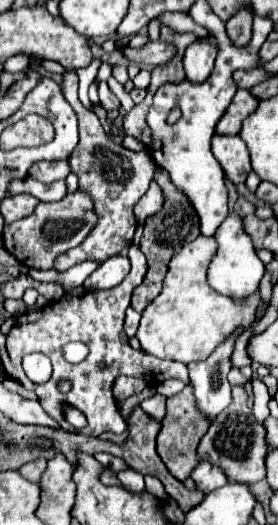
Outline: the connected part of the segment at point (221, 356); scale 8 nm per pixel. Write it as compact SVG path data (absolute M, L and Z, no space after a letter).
M236 328L220 346L200 362L190 362L190 380L200 406L200 412L212 422L230 402L230 384L226 380L232 370L232 352L244 328Z

